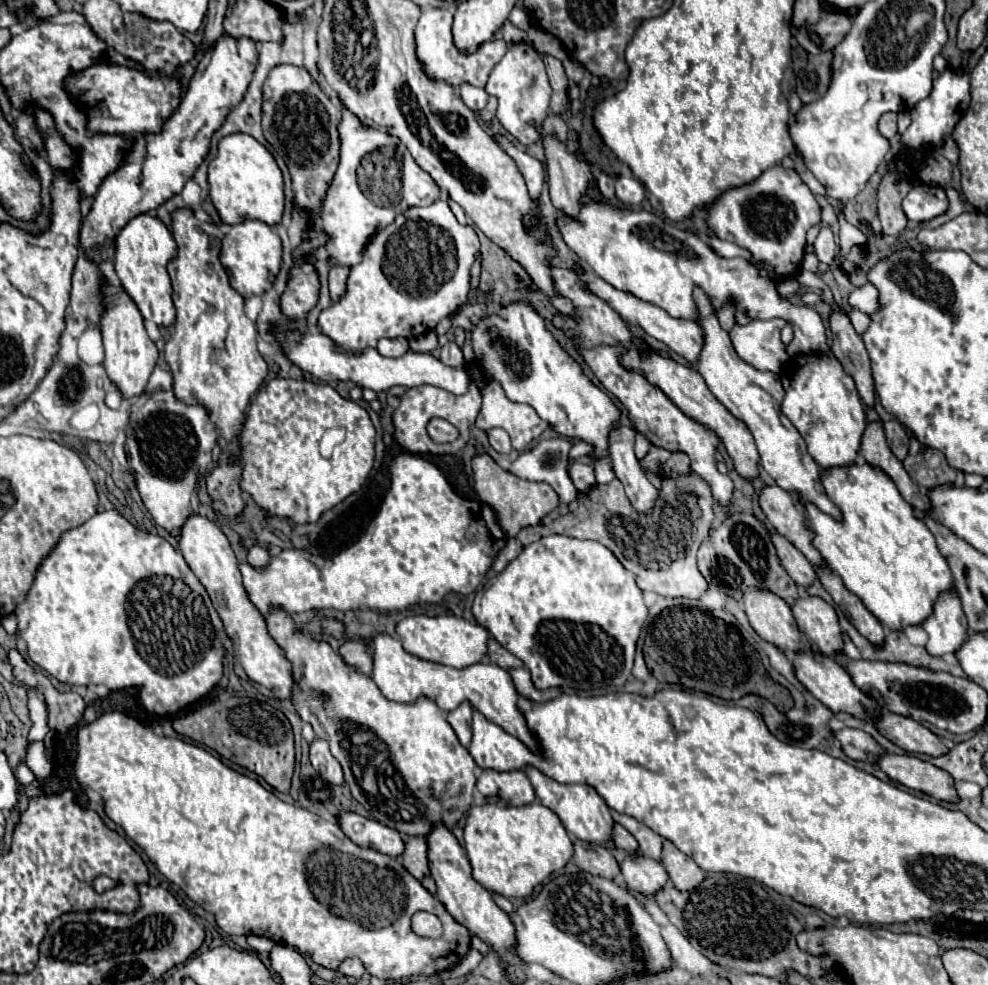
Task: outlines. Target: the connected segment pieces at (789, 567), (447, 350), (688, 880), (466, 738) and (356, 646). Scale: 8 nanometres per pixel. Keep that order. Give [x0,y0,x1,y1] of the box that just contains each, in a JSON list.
[[771,533,817,589],[439,343,463,367],[663,841,705,891],[447,701,473,747],[339,641,371,675]]

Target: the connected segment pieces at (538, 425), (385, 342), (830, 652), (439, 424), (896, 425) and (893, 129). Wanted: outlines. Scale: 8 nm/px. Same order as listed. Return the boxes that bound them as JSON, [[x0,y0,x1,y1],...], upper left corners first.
[[477,383,547,451],[377,337,409,357],[793,597,845,657],[427,419,459,443],[883,419,909,461],[879,113,897,139]]

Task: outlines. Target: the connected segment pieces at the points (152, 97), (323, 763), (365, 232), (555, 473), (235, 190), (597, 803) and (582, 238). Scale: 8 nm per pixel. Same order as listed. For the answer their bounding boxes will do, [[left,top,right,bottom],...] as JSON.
[[67,61,183,135],[311,739,343,785],[315,105,439,267],[507,437,577,505],[209,133,283,225],[525,769,615,849],[559,203,829,357]]

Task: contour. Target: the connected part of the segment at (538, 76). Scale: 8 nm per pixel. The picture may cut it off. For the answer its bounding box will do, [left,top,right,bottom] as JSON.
[485,43,551,145]

